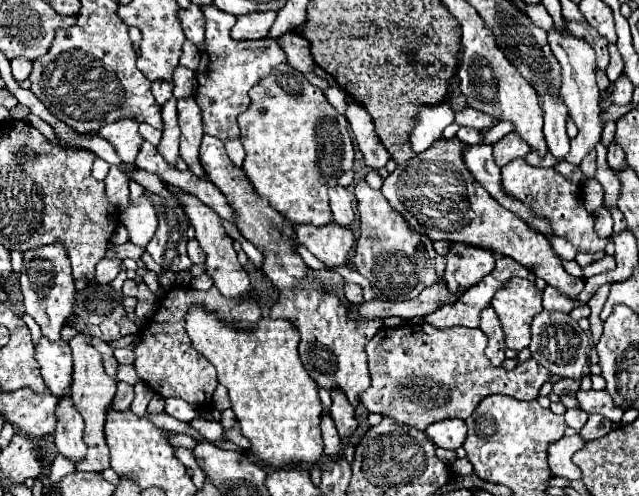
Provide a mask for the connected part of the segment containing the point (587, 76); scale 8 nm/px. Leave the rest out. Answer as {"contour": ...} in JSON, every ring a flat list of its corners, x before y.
{"contour":[[568,27,564,33,560,33,558,29,552,29,548,33,548,43,550,49,554,53,554,57,558,59,558,63,562,65,562,87,560,93,564,97,564,103,568,107,568,113,572,115,574,123,578,125,578,135,574,139,570,139,570,153,566,157,568,163,572,165,580,165,582,157,596,147,596,143,600,141,602,135,602,121,600,121,600,89,594,81,594,73,596,73,596,65,594,65,594,49,584,41,574,37]]}

